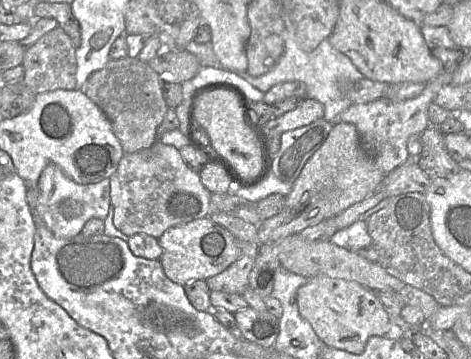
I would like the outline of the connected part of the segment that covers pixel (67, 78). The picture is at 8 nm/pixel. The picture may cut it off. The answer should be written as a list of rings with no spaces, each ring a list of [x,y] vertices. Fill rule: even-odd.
[[[54,28],[25,50],[21,64],[25,70],[22,82],[35,94],[54,90],[74,90],[77,67],[75,49],[62,28]]]

